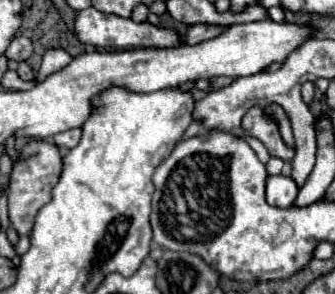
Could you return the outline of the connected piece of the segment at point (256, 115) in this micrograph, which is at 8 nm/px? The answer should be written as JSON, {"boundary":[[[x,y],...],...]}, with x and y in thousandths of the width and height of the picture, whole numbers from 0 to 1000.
{"boundary":[[[761,357],[755,371],[743,371],[743,384],[731,384],[731,398],[725,398],[725,412],[719,412],[719,439],[725,439],[737,459],[773,473],[815,534],[833,534],[833,541],[845,541],[845,548],[869,548],[869,541],[875,541],[881,507],[863,500],[863,493],[845,480],[827,418],[815,412],[815,398],[797,384],[791,364]]]}

